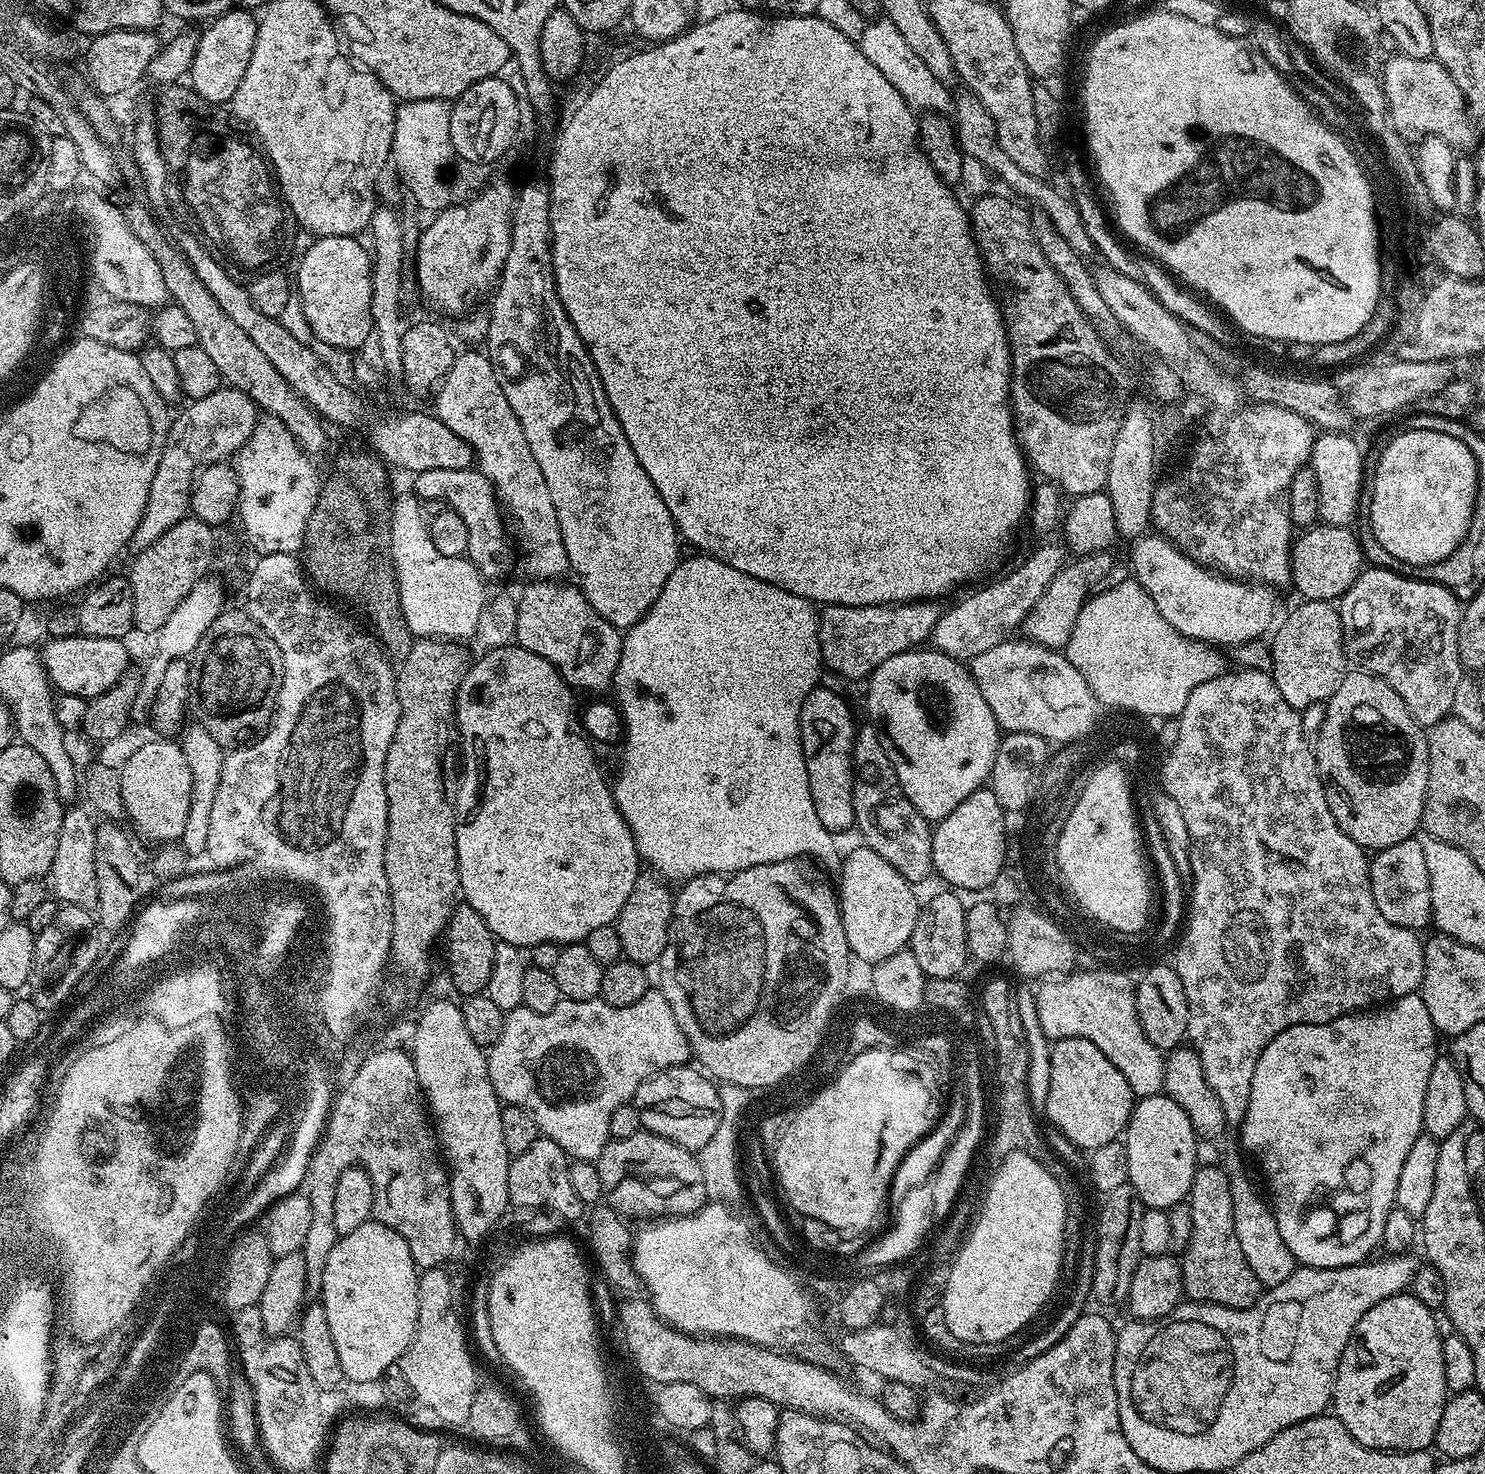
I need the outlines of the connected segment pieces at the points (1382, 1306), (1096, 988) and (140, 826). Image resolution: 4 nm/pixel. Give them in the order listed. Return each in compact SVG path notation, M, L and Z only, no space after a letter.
M1401 1294L1386 1298L1382 1302L1378 1302L1378 1306L1366 1310L1366 1314L1362 1314L1358 1326L1354 1326L1354 1334L1350 1338L1350 1342L1346 1342L1342 1362L1338 1362L1336 1385L1332 1391L1332 1404L1334 1405L1334 1415L1342 1422L1342 1426L1346 1426L1346 1430L1350 1430L1350 1434L1354 1434L1354 1438L1358 1438L1358 1442L1362 1442L1362 1446L1382 1448L1390 1452L1423 1452L1433 1447L1438 1422L1442 1419L1444 1404L1449 1400L1450 1393L1446 1386L1446 1370L1442 1366L1442 1331L1440 1332L1436 1320L1432 1316L1435 1316L1433 1309L1422 1306L1422 1302L1418 1302L1418 1298L1414 1298L1410 1294Z
M1094 966L1089 972L1080 972L1073 970L1067 974L1057 975L1055 978L1048 978L1043 981L1041 988L1035 989L1037 1002L1038 1020L1041 1022L1041 1028L1045 1032L1049 1041L1055 1042L1065 1040L1066 1038L1086 1038L1118 1066L1122 1078L1130 1086L1133 1097L1158 1096L1161 1095L1164 1086L1164 1058L1165 1053L1146 1038L1142 1030L1142 1022L1138 1018L1136 1009L1136 989L1134 987L1133 977L1128 977L1127 971L1120 974L1111 975L1101 966Z
M156 739L160 740L148 740L141 748L134 749L128 761L119 765L124 815L127 823L136 827L138 835L148 840L176 842L180 839L190 811L190 766L186 764L186 757L175 739Z

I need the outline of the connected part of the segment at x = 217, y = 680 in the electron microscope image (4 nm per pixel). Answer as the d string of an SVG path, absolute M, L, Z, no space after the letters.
M224 610L214 619L213 625L206 630L206 634L203 634L197 648L192 652L188 669L191 711L196 711L195 719L223 749L243 748L268 729L272 713L276 711L278 690L284 677L282 654L274 638L270 638L270 634L266 634L266 630L262 630L262 626L258 626L258 622L254 622L254 618L247 611Z

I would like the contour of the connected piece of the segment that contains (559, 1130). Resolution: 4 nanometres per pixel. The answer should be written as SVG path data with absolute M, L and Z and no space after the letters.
M649 990L634 1006L610 1006L605 1000L566 1000L561 998L550 1014L538 1014L518 1007L504 1017L498 1042L487 1049L488 1073L496 1095L505 1105L525 1108L540 1128L540 1136L553 1140L572 1160L595 1161L608 1145L610 1117L618 1106L629 1103L632 1096L661 1068L688 1064L692 1047L686 1034L678 1030L674 1013L659 990Z

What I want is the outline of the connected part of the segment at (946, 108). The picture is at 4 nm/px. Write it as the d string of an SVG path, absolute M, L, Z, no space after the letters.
M880 16L869 21L858 43L866 58L878 67L886 80L902 94L903 100L915 111L946 114L953 109L954 98L949 94L947 85L938 82L934 74L927 69L922 58L918 57L913 48L907 44L906 38L902 37L898 28L887 17Z

